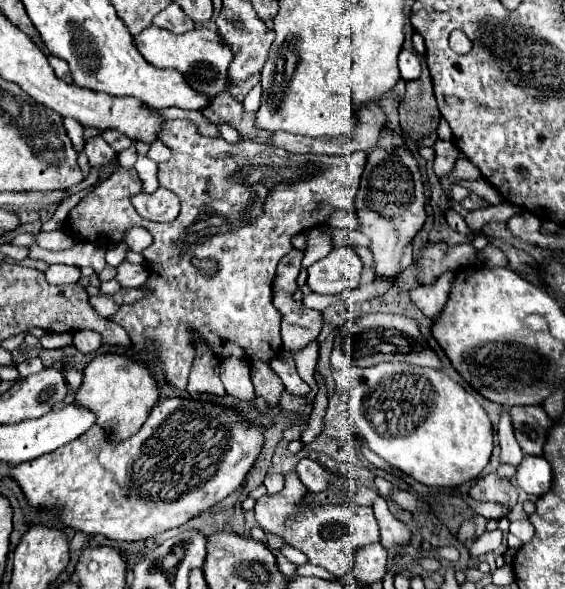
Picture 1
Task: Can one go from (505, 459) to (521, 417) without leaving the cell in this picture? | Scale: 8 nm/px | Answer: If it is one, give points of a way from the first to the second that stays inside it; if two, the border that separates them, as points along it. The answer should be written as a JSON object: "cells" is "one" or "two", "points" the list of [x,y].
{"cells":"two","points":[[505,409],[509,413],[509,416],[511,417],[513,432],[516,436],[516,441],[518,441],[518,443],[520,444],[522,453],[525,456]]}

